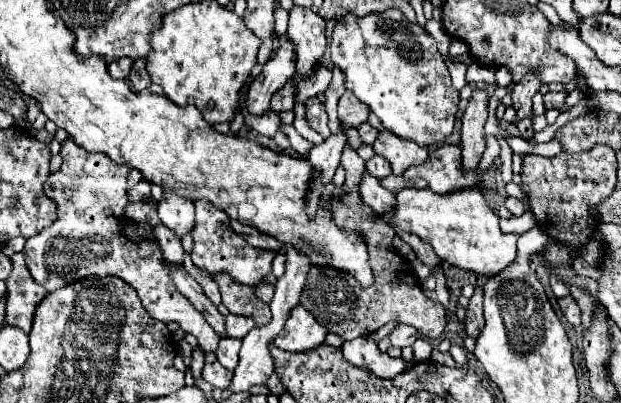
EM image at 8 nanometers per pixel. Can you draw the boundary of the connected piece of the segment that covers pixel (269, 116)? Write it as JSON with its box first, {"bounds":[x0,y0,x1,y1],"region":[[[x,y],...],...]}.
{"bounds":[244,109,280,137],"region":[[[268,109],[262,117],[244,117],[244,121],[248,127],[252,127],[254,131],[258,131],[260,135],[266,135],[266,137],[272,137],[280,129],[280,117],[272,109]]]}

